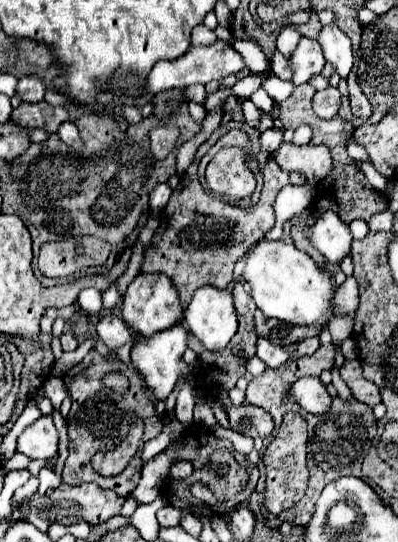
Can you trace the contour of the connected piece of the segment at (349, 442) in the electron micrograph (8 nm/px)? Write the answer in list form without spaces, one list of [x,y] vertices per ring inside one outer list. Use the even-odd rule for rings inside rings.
[[[335,399],[335,405],[331,405],[329,413],[317,417],[317,415],[305,415],[307,423],[309,423],[309,431],[311,437],[315,441],[315,449],[311,449],[309,453],[309,485],[307,485],[307,493],[305,497],[289,511],[279,513],[277,519],[279,521],[291,521],[295,525],[301,525],[301,521],[307,523],[307,519],[313,515],[313,507],[317,497],[321,495],[323,487],[331,481],[337,481],[345,475],[353,475],[353,477],[361,477],[361,461],[367,455],[371,441],[377,433],[377,419],[373,415],[373,409],[369,405],[363,405],[355,399]]]

